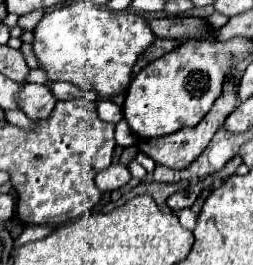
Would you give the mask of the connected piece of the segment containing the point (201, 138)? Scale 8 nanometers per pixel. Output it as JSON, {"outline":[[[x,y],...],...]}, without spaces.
{"outline":[[[227,80],[227,84],[223,84],[223,96],[219,96],[219,100],[215,100],[215,108],[211,108],[211,112],[207,112],[207,116],[203,118],[203,124],[197,124],[195,128],[183,128],[183,132],[175,132],[171,136],[161,136],[159,140],[141,140],[139,150],[145,152],[149,158],[153,158],[157,164],[163,164],[167,168],[187,168],[209,146],[215,132],[223,126],[227,116],[235,110],[235,104],[237,104],[237,86],[231,84],[231,80]]]}

